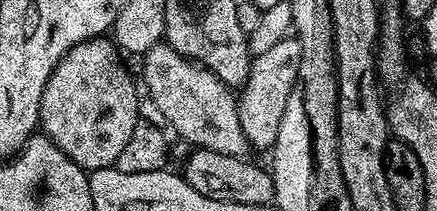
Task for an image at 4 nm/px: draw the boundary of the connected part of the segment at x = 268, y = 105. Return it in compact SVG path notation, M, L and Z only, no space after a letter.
M293 36L279 40L275 48L267 48L267 52L252 59L249 75L240 87L236 100L239 124L243 124L243 136L247 136L254 151L272 151L279 136L279 123L283 120L283 111L287 108L287 96L291 96L291 88L295 88L297 83L300 59L301 45Z

